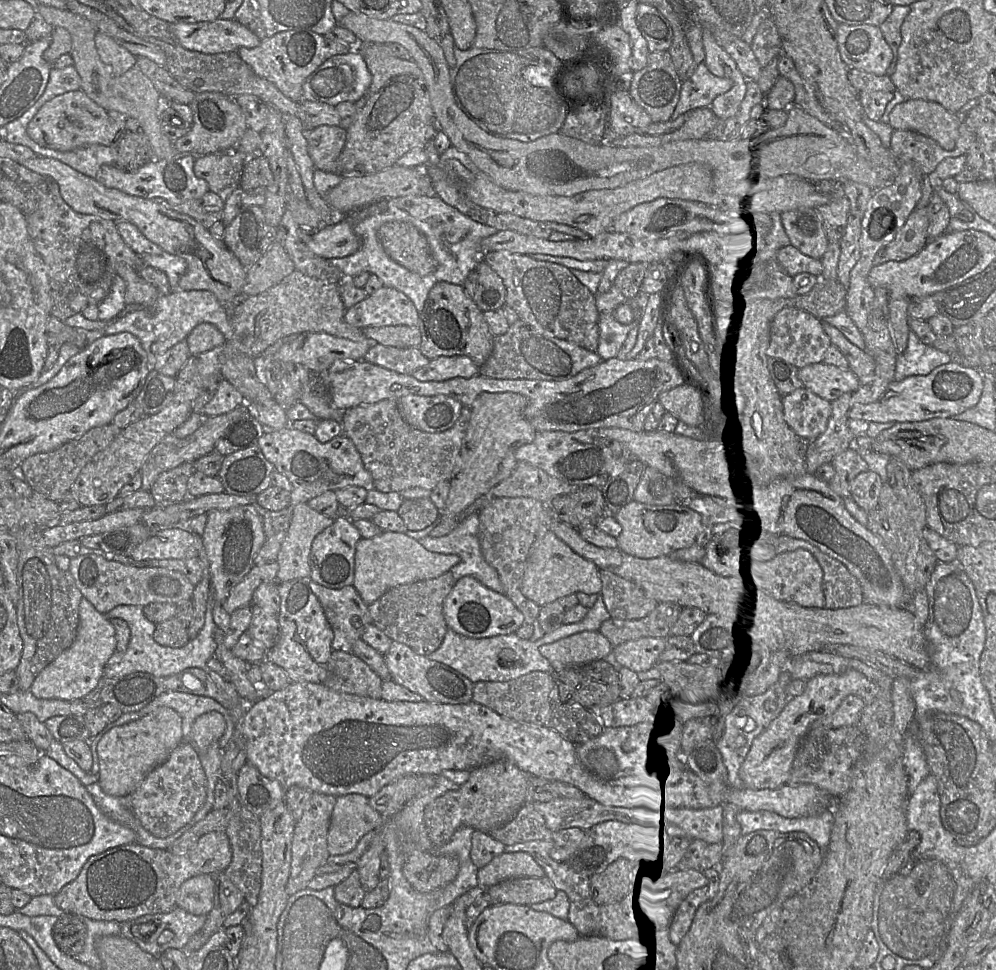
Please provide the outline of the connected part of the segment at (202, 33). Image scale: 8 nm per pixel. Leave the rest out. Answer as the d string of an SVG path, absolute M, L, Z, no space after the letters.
M216 19L197 23L170 23L171 31L186 49L216 54L241 47L254 48L261 39L235 19Z

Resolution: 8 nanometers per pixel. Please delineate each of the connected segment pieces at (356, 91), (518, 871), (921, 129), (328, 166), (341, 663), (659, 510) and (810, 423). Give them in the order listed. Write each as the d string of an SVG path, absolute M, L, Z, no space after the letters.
M354 48L346 54L335 55L322 63L303 84L303 100L326 103L335 107L342 102L357 102L371 84L371 74L362 54Z
M504 852L495 857L490 863L483 868L478 869L478 883L479 886L487 889L502 881L515 878L541 878L545 873L542 867L526 852Z
M912 99L897 104L889 115L889 125L894 130L915 131L935 140L943 149L953 150L959 137L963 115L952 113L936 102Z
M318 126L306 132L306 140L315 169L337 173L337 161L344 148L346 130L340 126Z
M333 650L328 663L328 674L322 684L337 692L380 699L382 682L380 676L353 653Z
M632 500L613 517L622 527L621 534L616 538L617 548L643 559L668 556L688 548L696 542L703 529L701 515L686 505L648 505Z
M802 387L782 397L784 419L805 442L822 435L832 414L832 403Z

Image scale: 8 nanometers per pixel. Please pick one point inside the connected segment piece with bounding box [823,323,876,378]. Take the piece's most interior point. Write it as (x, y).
(861, 363)

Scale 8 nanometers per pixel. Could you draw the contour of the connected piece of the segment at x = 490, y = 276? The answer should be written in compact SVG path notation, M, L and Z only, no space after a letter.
M482 260L475 271L478 273L473 301L480 310L496 310L505 305L506 287L500 276Z

